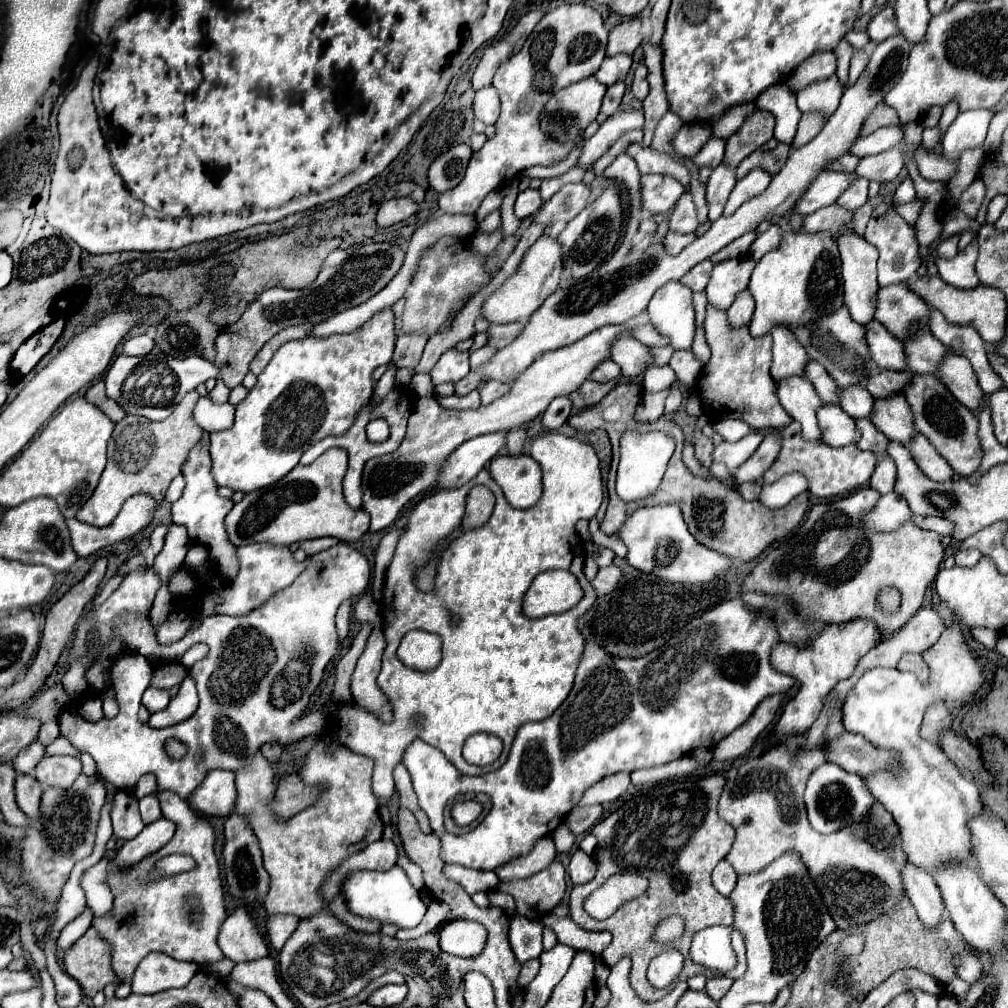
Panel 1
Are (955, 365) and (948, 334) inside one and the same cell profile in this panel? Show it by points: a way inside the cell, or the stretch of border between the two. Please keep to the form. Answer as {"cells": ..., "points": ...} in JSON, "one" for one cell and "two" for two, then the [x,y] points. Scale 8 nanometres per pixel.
{"cells":"two","points":[[949,352],[954,352],[956,355],[961,355],[970,361],[975,376],[978,376],[982,391],[987,393],[989,398]]}

